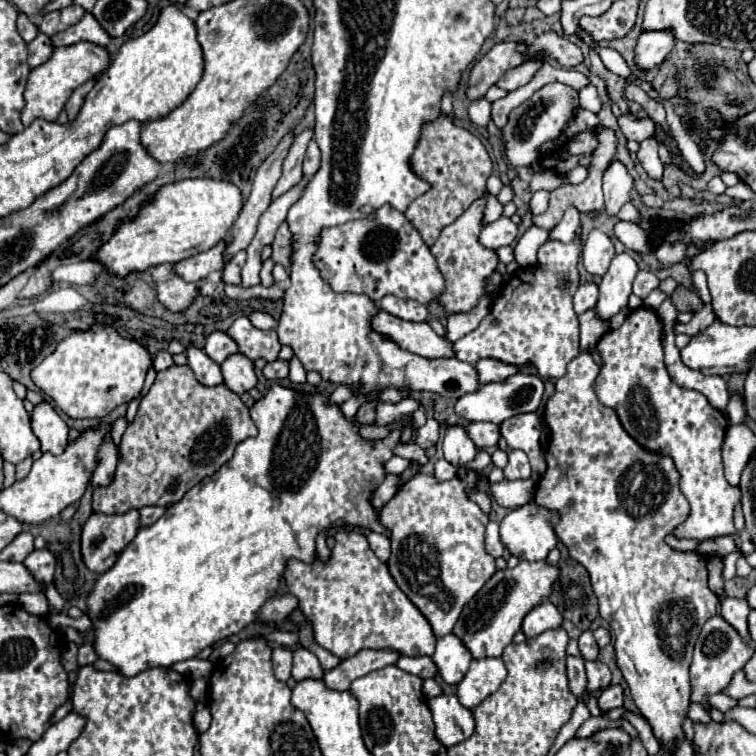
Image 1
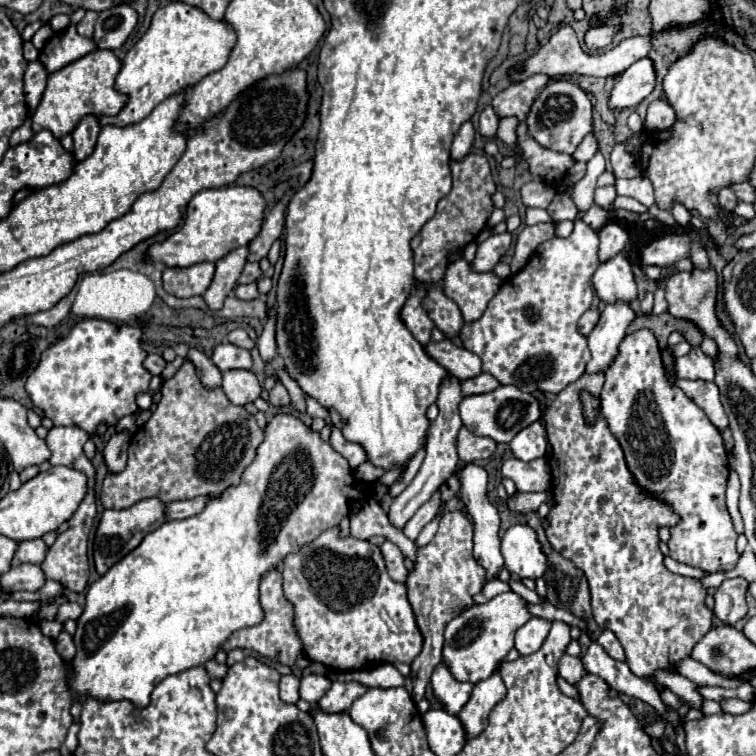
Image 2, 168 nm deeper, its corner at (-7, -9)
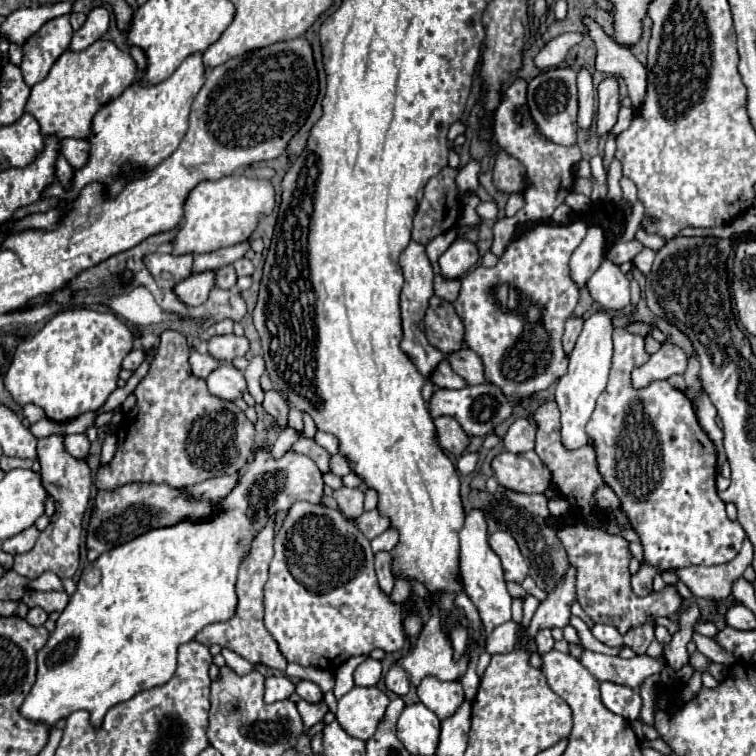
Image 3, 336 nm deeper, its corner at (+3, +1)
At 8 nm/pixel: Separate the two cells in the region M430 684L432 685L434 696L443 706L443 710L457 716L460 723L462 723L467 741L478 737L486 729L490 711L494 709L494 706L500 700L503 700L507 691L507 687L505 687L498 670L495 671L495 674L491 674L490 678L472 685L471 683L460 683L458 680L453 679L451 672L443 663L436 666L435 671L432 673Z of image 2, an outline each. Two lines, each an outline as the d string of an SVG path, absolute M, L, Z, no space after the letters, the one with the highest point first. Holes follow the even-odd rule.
M443 663L436 666L432 673L430 684L436 700L443 706L443 710L457 716L467 704L474 685L460 683L453 679L451 672Z
M498 670L495 674L491 674L490 678L474 685L470 699L457 715L467 741L478 737L486 729L490 711L500 700L503 700L506 691L507 687Z

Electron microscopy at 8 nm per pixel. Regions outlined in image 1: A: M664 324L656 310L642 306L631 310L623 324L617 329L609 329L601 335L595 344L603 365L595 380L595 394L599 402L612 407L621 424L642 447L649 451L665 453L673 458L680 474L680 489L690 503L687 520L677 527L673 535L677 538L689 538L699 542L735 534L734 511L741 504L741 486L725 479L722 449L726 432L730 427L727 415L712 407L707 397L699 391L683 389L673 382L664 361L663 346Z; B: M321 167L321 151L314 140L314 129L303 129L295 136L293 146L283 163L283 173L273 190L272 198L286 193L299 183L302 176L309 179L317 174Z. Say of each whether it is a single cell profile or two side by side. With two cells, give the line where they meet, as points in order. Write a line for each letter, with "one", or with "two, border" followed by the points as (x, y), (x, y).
A: one
B: two, border (313, 139), (307, 144), (304, 152), (301, 164), (303, 175)

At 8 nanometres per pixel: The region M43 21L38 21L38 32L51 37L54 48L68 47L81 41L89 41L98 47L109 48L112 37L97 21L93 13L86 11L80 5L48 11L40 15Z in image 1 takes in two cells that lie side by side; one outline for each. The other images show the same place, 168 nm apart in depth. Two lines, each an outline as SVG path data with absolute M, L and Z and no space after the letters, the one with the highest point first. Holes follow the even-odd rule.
M71 4L70 7L60 10L48 11L40 15L43 21L38 21L38 32L53 37L53 35L60 34L61 31L75 25L85 13L86 10L76 4Z
M86 11L82 15L82 19L75 25L51 37L54 48L68 47L81 41L89 41L98 47L109 48L112 45L113 39L90 11Z

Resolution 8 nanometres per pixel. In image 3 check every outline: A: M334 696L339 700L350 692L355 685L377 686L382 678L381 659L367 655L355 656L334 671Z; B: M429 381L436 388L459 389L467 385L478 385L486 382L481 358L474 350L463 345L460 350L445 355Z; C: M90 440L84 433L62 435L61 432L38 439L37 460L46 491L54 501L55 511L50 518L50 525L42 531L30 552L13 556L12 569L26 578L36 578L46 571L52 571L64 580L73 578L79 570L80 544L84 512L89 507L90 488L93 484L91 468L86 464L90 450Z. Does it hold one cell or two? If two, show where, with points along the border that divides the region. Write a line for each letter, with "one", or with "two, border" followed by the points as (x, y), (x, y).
A: two, border (368, 656), (353, 671), (352, 676), (355, 684)
B: two, border (445, 358), (449, 366), (468, 384)
C: two, border (66, 436), (63, 446), (75, 457), (85, 459)

